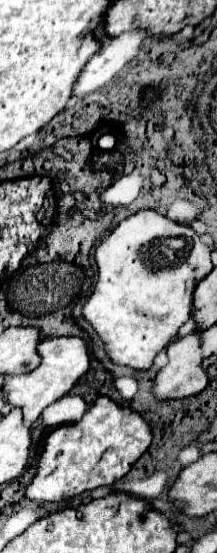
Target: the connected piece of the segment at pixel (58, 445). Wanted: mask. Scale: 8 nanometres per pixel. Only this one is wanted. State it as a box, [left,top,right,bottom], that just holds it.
[24,396,150,504]

